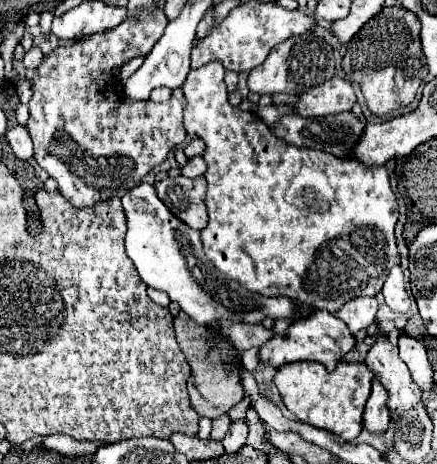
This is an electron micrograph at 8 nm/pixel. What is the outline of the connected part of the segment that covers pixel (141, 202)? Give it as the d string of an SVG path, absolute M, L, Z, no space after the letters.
M141 183L123 195L123 209L127 213L127 255L135 263L141 279L159 291L165 291L171 301L177 301L181 309L201 325L213 325L223 319L235 319L245 323L261 323L265 315L289 317L293 313L293 301L287 297L263 297L247 291L237 281L219 273L205 257L199 231L189 229L183 221L173 217L167 207L155 197L155 189L149 183Z

